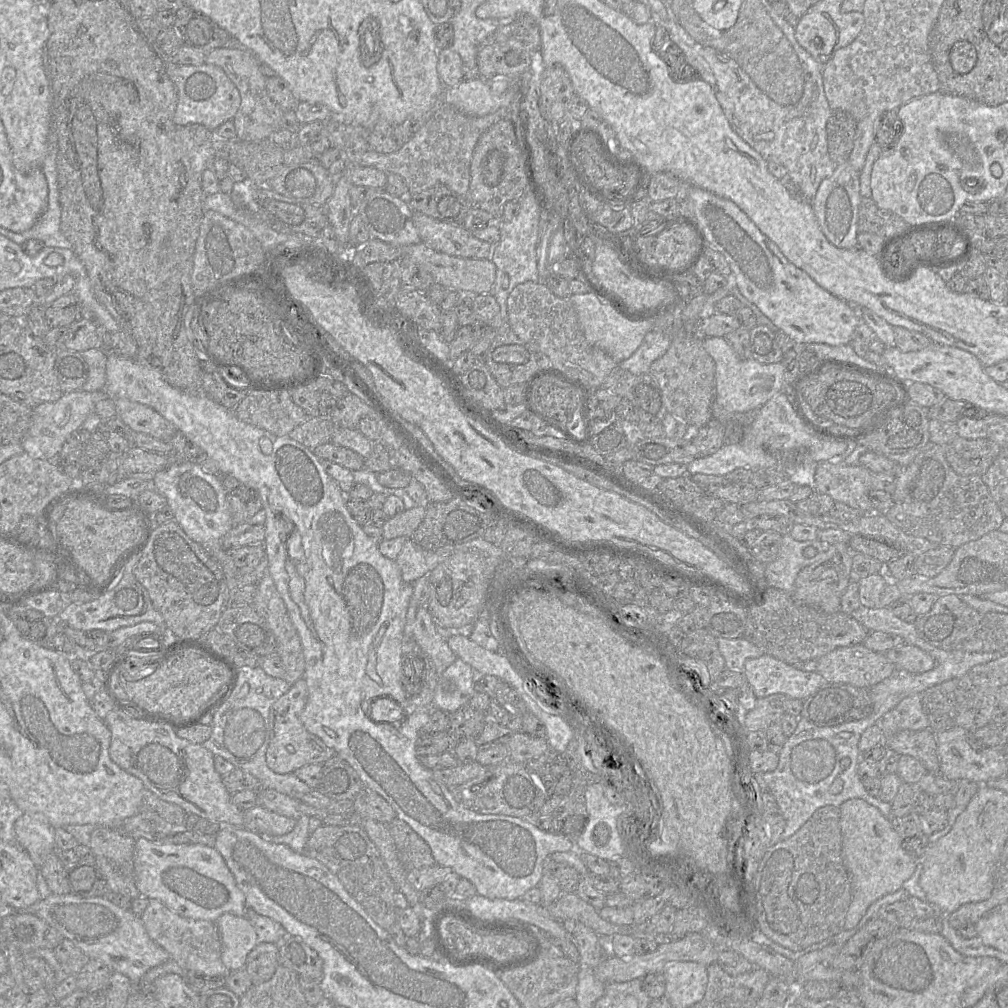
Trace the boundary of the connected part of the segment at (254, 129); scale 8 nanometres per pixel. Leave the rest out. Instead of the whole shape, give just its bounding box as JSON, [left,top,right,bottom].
[205,48,284,141]

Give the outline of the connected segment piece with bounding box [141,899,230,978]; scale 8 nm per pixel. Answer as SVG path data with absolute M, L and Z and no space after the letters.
M156 899L149 900L149 905L141 916L149 937L166 950L170 959L184 971L195 971L207 976L225 977L230 972L224 965L220 933L215 922L183 917Z

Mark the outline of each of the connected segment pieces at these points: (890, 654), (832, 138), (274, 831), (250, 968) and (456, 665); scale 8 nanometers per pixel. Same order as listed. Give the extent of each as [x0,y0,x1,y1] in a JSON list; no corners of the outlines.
[[885,643,936,674],[826,111,856,166],[243,806,297,837],[245,943,279,984],[432,658,473,714]]

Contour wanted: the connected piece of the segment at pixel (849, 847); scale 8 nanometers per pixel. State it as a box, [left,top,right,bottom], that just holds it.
[841,799,918,929]

